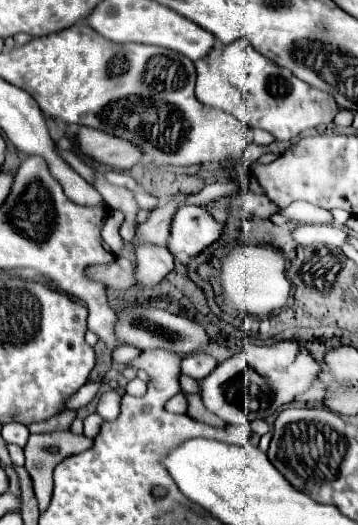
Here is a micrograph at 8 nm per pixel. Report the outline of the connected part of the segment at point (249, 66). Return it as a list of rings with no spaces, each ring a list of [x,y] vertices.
[[[245,39],[225,45],[221,55],[221,73],[243,93],[243,99],[249,103],[249,125],[273,133],[279,141],[289,141],[305,129],[327,125],[337,113],[337,103],[329,93],[309,87],[291,71],[267,61]]]

